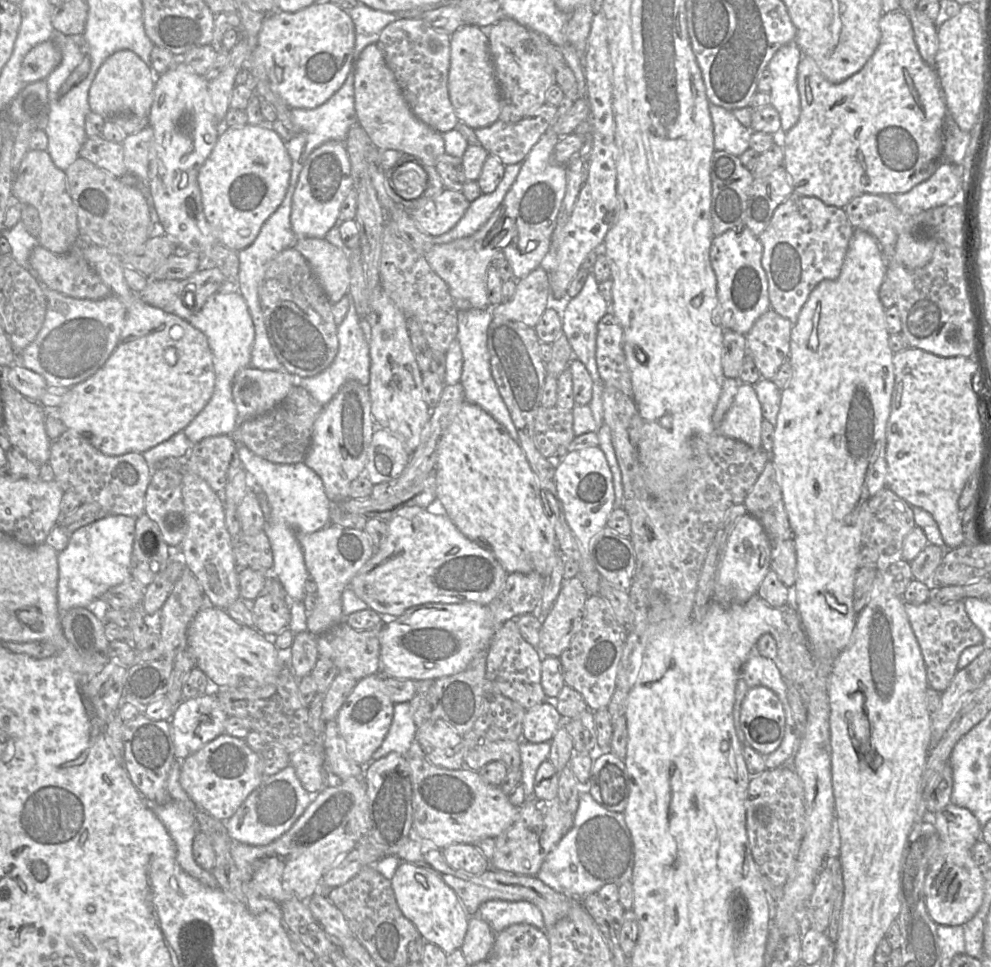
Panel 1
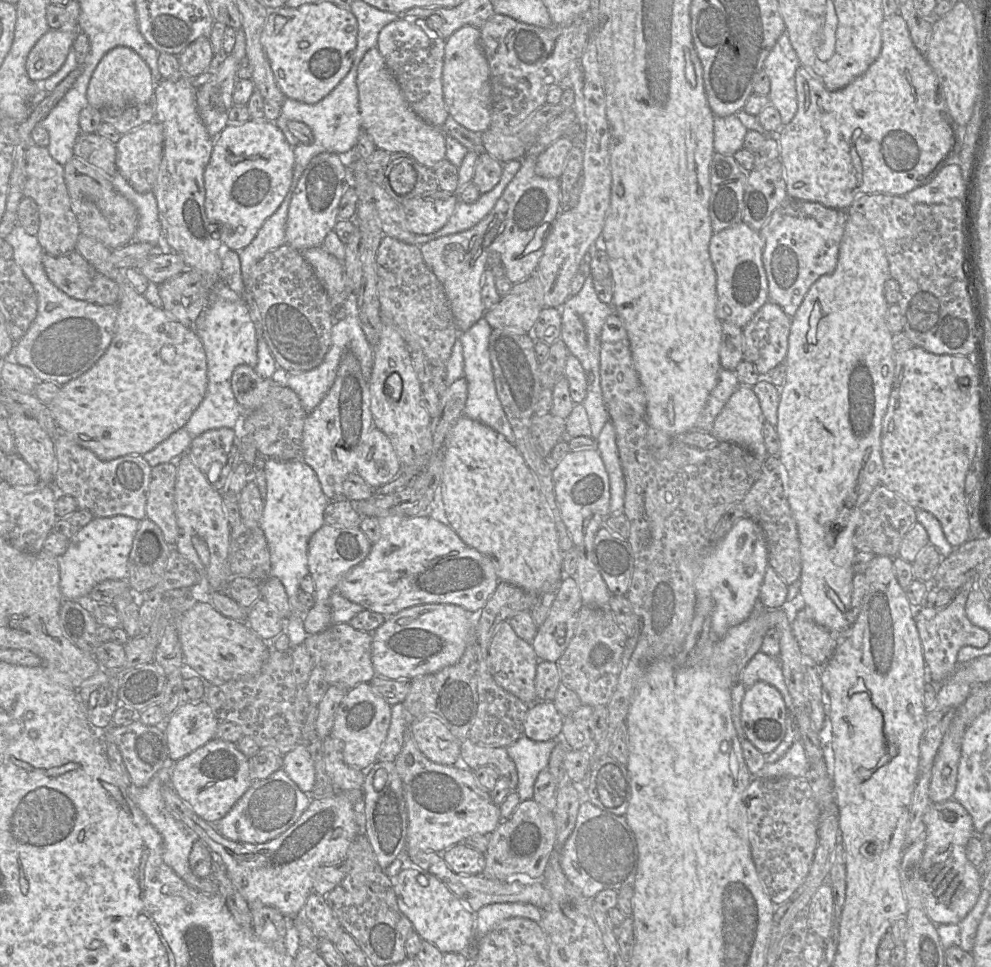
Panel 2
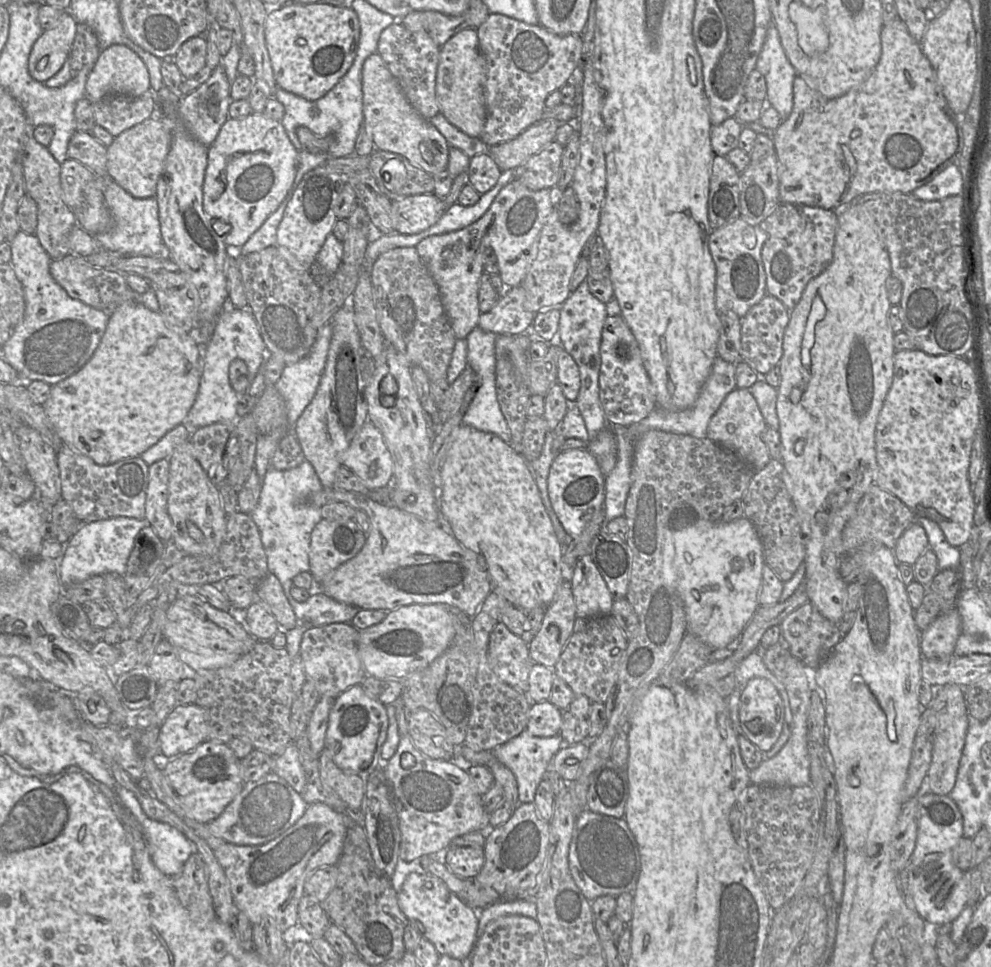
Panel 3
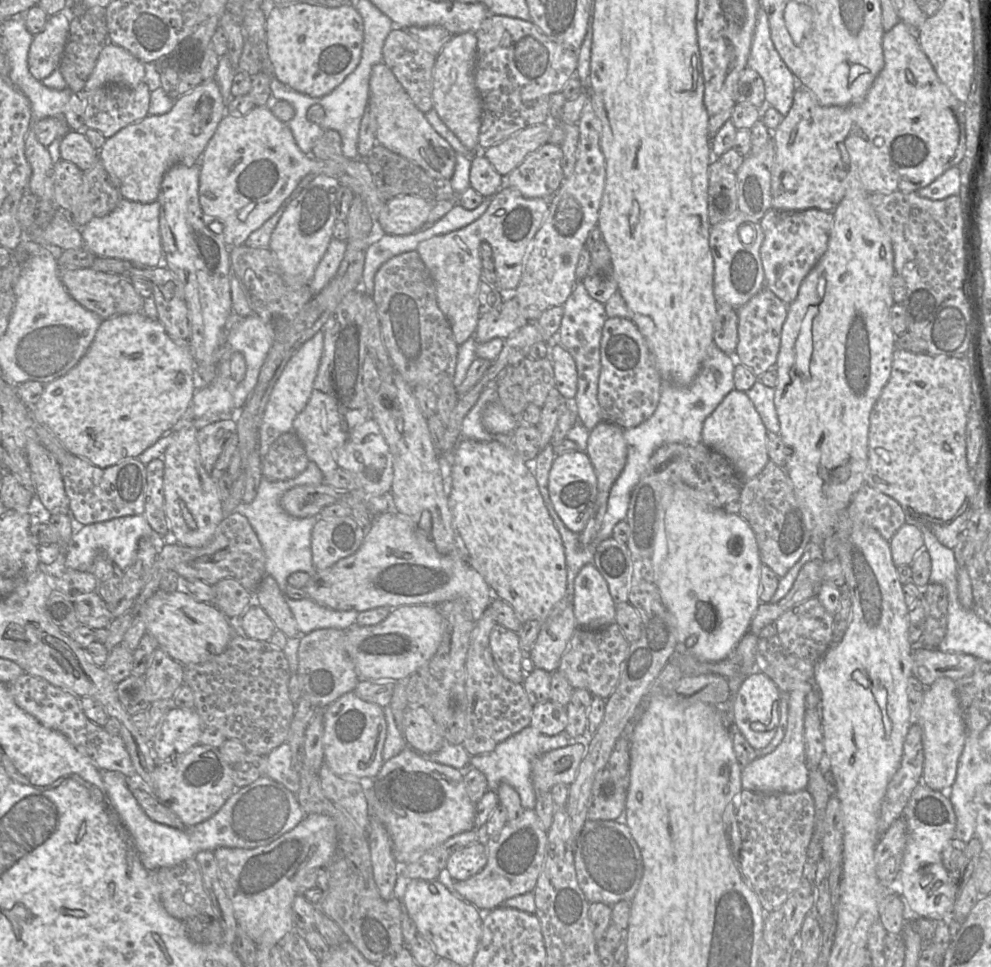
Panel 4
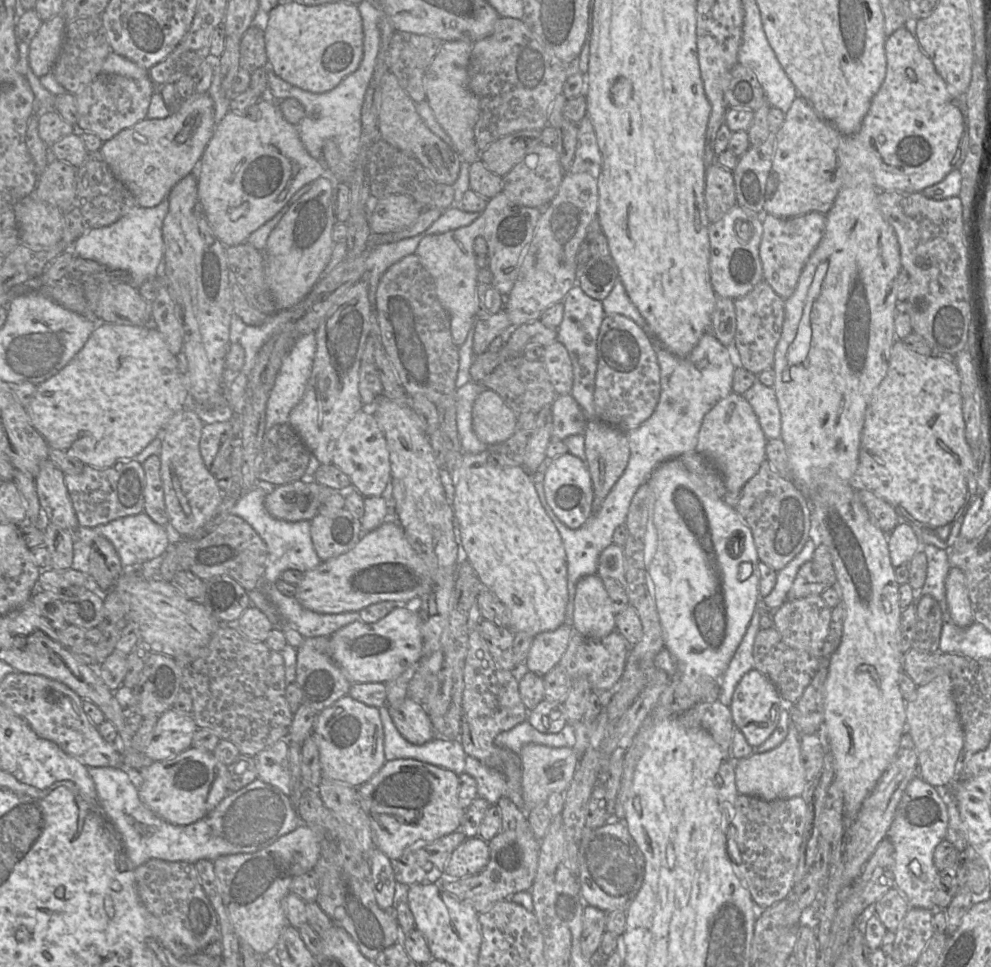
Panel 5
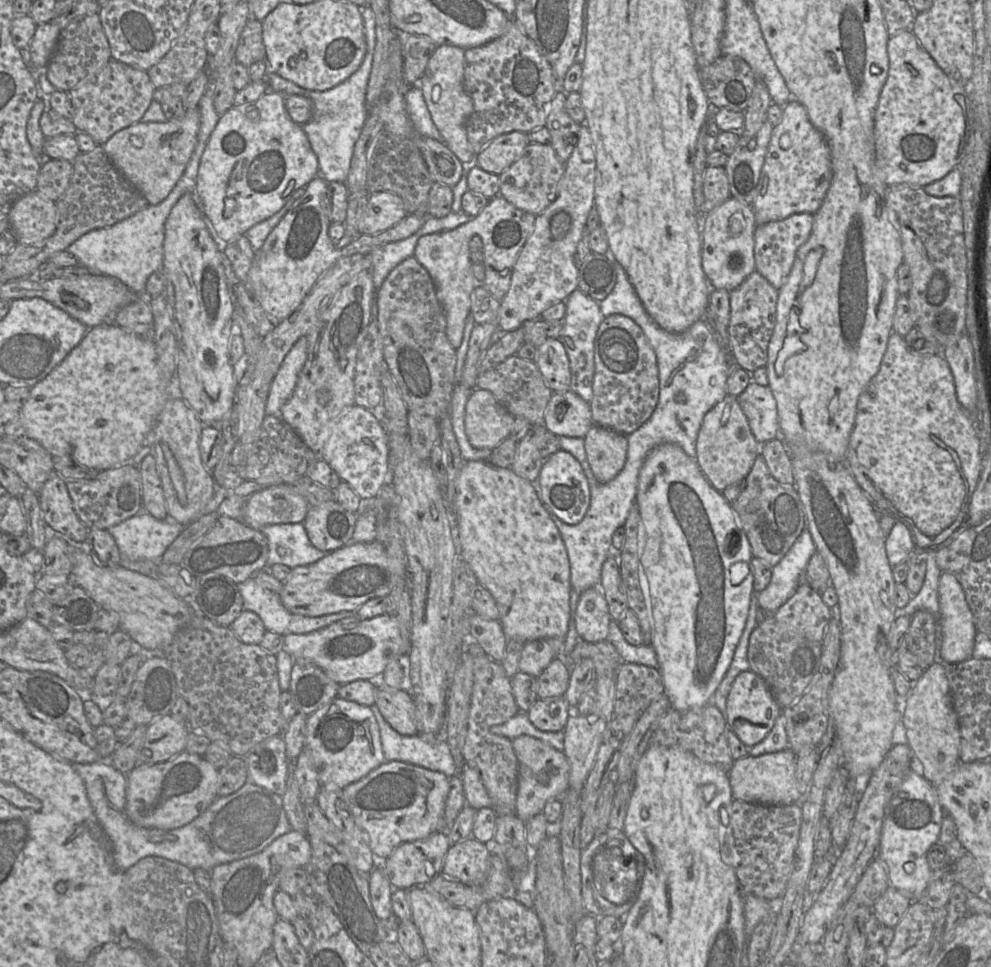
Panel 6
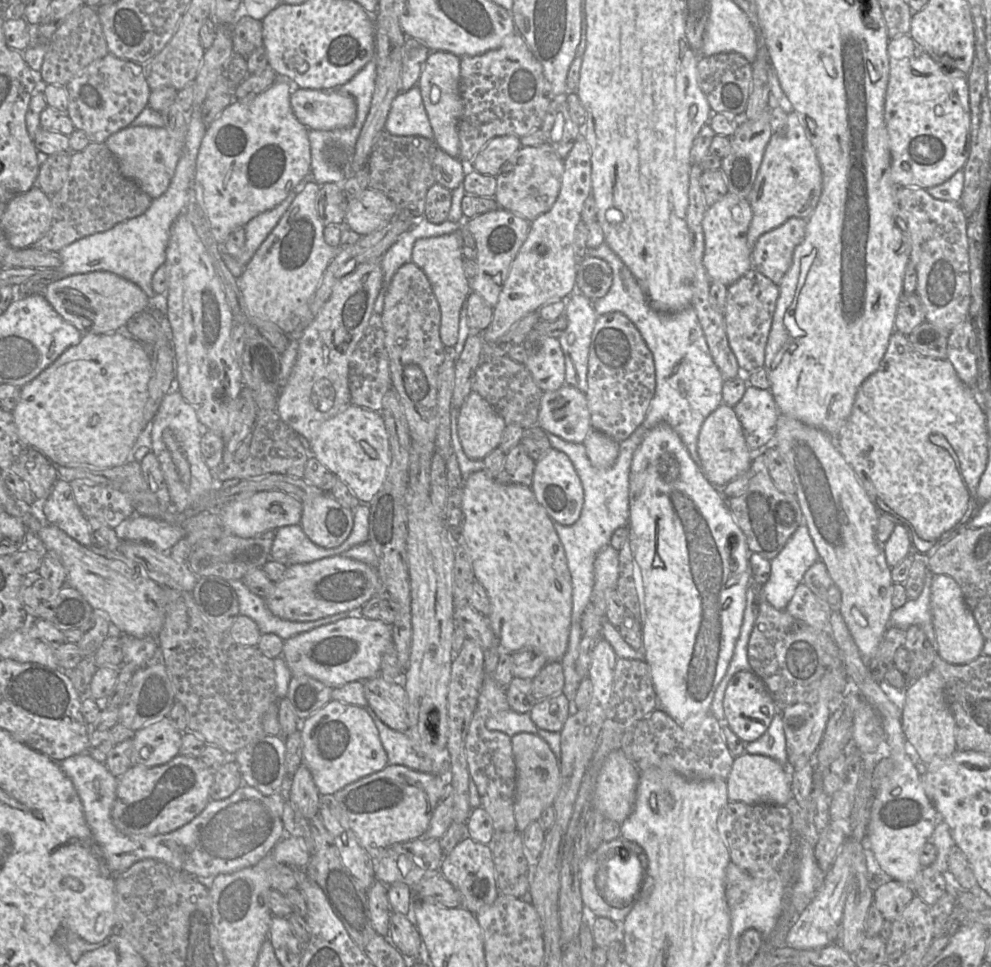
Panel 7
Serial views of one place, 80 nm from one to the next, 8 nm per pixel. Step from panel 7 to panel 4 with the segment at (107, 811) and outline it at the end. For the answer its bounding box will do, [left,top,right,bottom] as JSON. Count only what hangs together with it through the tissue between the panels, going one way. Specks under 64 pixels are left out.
[100,770,305,871]

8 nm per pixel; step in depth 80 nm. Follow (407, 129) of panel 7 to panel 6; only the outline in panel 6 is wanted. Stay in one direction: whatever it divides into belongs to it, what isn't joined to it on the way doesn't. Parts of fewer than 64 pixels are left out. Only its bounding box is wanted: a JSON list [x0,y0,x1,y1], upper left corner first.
[405,85,445,143]

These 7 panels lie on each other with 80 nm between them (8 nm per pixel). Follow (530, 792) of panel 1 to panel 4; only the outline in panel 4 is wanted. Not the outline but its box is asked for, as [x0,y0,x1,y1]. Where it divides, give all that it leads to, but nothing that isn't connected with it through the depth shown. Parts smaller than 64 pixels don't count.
[469,725,570,809]

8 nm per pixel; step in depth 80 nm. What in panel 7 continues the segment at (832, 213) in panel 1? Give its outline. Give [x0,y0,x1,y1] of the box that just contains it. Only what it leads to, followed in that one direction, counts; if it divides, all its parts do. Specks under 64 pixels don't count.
[752,217,807,286]

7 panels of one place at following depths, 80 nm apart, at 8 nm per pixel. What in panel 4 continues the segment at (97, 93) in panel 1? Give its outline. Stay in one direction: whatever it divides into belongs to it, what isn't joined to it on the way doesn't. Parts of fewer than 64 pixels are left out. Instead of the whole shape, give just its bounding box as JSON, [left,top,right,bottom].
[83,43,145,91]

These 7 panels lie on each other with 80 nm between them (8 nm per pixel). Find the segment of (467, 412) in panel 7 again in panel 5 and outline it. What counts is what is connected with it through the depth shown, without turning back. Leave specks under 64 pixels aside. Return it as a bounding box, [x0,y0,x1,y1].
[472,390,518,444]

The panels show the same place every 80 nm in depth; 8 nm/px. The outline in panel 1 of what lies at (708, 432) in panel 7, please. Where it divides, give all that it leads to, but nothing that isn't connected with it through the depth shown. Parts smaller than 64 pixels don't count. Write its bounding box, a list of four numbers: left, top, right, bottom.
[717,383,763,449]

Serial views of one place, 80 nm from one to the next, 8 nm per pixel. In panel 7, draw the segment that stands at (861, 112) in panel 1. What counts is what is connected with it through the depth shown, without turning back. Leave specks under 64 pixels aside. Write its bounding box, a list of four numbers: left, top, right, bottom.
[747,34,971,250]

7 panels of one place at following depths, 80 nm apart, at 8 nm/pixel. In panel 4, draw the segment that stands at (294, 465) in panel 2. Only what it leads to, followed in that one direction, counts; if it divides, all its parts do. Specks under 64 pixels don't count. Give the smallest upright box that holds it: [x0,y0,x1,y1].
[234,461,323,593]

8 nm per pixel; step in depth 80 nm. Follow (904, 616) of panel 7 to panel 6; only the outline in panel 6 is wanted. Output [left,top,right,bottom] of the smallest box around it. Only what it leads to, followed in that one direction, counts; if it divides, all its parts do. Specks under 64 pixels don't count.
[896,551,941,619]

